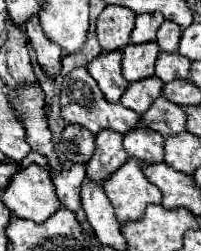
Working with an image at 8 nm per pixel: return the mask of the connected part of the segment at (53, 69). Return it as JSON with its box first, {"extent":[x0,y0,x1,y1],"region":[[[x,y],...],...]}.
{"extent":[24,17,62,77],"region":[[[30,17],[30,19],[26,21],[26,27],[24,27],[24,29],[26,29],[26,35],[28,35],[28,39],[30,39],[30,45],[32,45],[34,51],[36,51],[36,59],[38,59],[40,67],[42,67],[42,69],[46,71],[46,75],[50,75],[50,77],[58,75],[58,73],[60,73],[62,49],[44,35],[42,27],[38,25],[38,17]]]}

